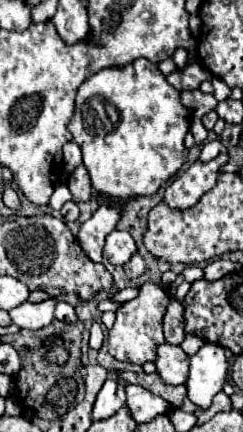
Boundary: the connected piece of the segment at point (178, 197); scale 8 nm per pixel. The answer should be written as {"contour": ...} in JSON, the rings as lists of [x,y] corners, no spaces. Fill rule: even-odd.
{"contour":[[[221,152],[215,160],[203,164],[203,162],[195,162],[189,166],[187,172],[183,172],[183,176],[175,178],[171,182],[171,186],[165,192],[165,202],[171,208],[187,208],[193,206],[207,190],[211,190],[211,186],[215,186],[215,178],[219,176],[219,168],[227,162],[227,154]]]}

